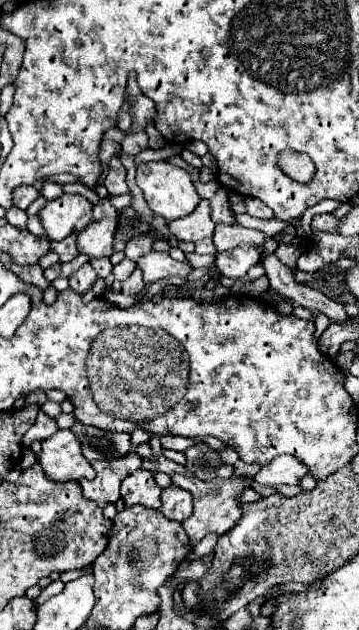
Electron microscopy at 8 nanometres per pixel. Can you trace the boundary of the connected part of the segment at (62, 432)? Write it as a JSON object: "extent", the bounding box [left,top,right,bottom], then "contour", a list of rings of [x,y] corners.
{"extent":[40,429,94,481],"contour":[[[58,429],[52,437],[42,441],[40,465],[52,481],[94,479],[94,469],[82,457],[78,437],[74,437],[70,429]]]}

